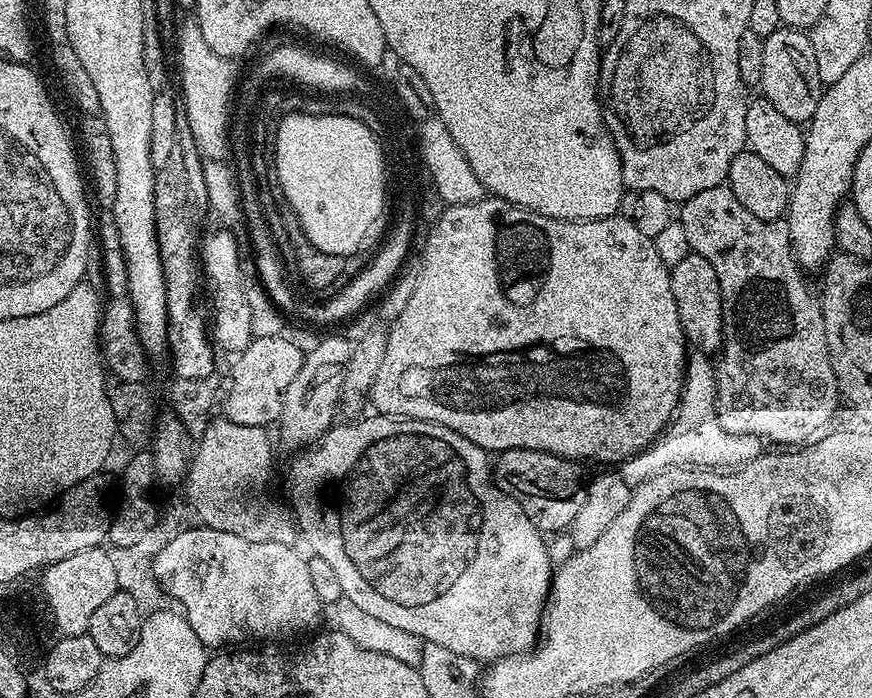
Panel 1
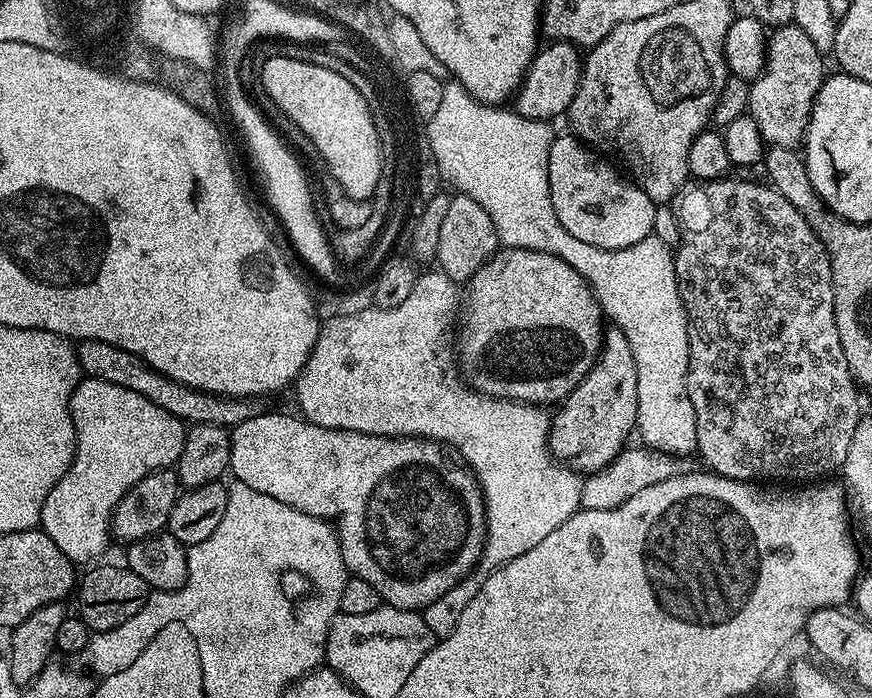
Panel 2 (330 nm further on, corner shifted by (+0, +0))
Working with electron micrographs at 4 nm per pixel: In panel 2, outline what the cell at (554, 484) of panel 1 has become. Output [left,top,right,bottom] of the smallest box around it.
[548,326,642,474]

